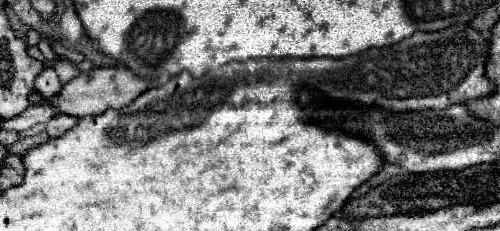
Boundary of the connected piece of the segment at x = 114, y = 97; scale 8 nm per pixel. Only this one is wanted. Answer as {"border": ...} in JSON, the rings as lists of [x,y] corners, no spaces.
{"border":[[[96,67],[92,69],[92,73],[80,73],[76,79],[72,79],[62,87],[60,95],[44,99],[44,103],[52,103],[64,115],[74,115],[74,117],[102,115],[106,109],[122,109],[130,105],[130,101],[134,101],[146,89],[150,89],[150,81],[140,79],[134,71],[126,67],[122,67],[120,73],[118,67]]]}

